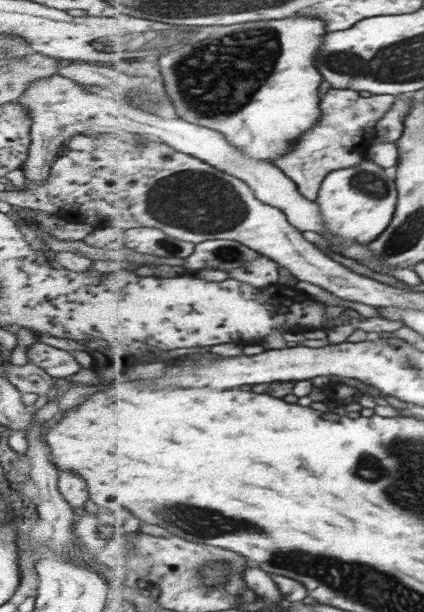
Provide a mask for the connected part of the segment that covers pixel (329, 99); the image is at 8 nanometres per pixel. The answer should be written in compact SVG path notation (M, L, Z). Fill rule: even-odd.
M333 89L321 98L321 123L312 132L305 132L295 148L285 157L275 160L274 165L281 168L295 183L299 191L310 200L318 198L323 180L329 172L336 169L357 167L365 161L365 149L375 138L375 127L385 114L393 108L395 96L376 95L361 97L351 89Z

